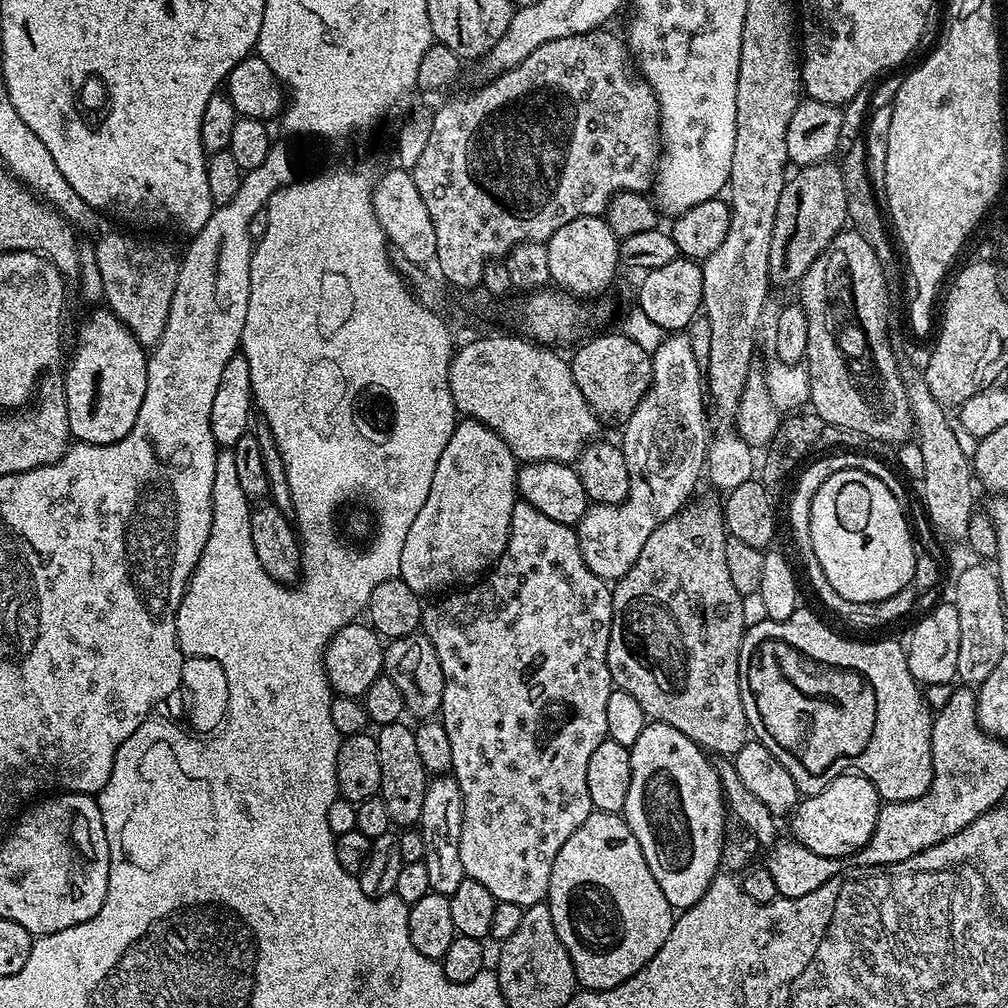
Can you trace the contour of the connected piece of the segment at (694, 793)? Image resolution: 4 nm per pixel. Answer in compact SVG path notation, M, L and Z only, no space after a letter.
M645 723L642 734L638 734L638 742L634 742L630 749L630 794L626 794L622 815L634 838L638 838L638 846L642 846L642 854L646 854L650 874L654 874L658 886L662 886L666 902L670 902L673 910L694 906L721 871L720 855L724 852L725 798L719 774L704 749L686 738L686 734L674 730L674 726Z

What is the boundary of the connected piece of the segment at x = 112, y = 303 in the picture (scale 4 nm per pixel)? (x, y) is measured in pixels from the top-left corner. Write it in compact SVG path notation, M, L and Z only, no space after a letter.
M108 232L96 244L94 259L100 275L99 291L104 292L103 303L109 312L132 331L134 338L145 346L155 346L166 330L166 318L170 312L170 302L174 296L174 286L178 282L180 256L168 244L155 244L152 240L139 240L136 236L127 236L124 232Z

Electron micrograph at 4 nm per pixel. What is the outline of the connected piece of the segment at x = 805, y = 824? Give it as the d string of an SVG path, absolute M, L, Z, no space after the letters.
M859 774L839 776L831 780L818 794L804 796L792 809L790 813L790 821L792 820L791 839L797 840L802 846L812 850L814 854L825 855L826 858L852 858L860 848L866 846L871 835L874 834L881 805L882 801L880 795L876 793L876 787L867 778Z

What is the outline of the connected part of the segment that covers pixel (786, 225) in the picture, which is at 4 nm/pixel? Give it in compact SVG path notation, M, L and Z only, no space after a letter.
M832 162L797 167L790 178L785 179L782 198L778 198L778 214L774 218L774 234L770 242L769 281L773 285L799 285L810 262L830 246L836 235L845 231L848 223L846 186L839 167Z

